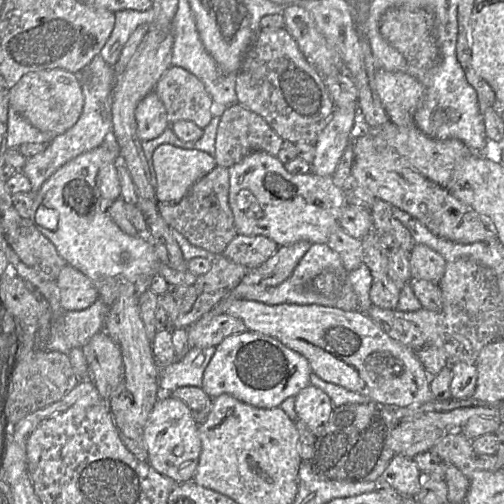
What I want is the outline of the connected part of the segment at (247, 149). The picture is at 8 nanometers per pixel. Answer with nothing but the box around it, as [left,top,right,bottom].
[215,104,284,168]

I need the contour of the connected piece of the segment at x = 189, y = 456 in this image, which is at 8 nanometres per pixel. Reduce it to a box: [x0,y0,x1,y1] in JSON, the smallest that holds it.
[143,395,202,484]

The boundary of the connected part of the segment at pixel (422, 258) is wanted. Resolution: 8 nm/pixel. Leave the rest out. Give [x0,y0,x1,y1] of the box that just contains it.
[409,244,447,285]

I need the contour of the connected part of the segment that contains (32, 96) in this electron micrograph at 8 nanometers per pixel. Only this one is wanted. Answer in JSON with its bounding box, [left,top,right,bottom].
[8,68,84,137]

